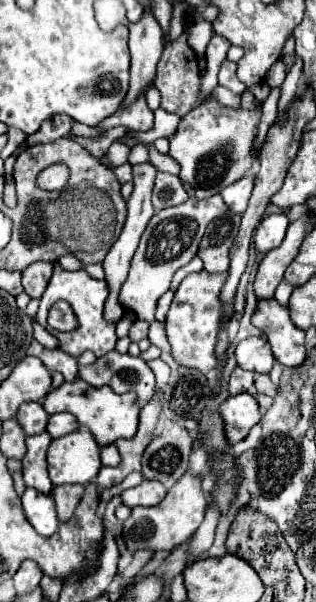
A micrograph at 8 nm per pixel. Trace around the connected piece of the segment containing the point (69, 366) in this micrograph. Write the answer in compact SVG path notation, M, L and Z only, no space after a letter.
M33 341L27 349L27 355L35 355L43 361L43 365L51 371L59 371L63 373L65 381L73 381L79 377L79 367L77 367L77 359L65 355L63 351L55 351L55 349L47 349L43 347L39 341Z

